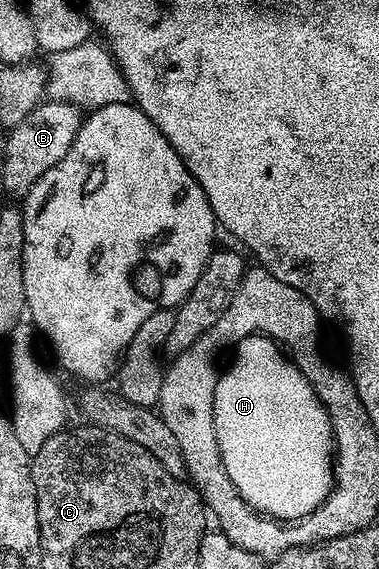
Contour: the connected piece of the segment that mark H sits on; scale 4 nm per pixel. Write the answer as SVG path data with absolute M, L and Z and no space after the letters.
M263 335L243 337L234 346L236 354L216 378L212 422L226 475L238 487L238 495L248 506L265 517L296 521L312 513L328 497L334 476L332 420L324 404L312 390L308 378L283 357L281 346Z

